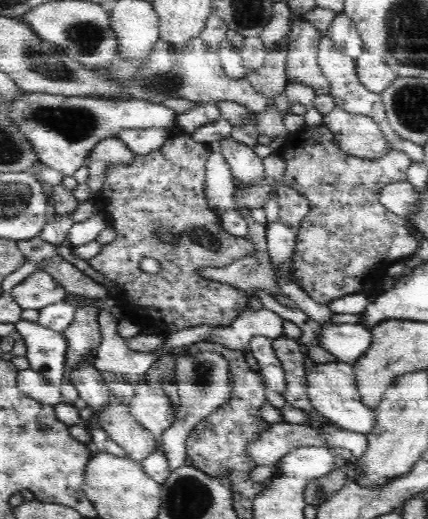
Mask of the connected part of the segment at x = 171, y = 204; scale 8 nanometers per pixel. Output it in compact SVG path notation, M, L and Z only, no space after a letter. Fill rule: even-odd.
M180 132L179 134L172 135L165 142L164 147L160 148L160 151L151 152L150 155L136 155L129 165L110 165L107 168L104 186L102 187L100 194L109 201L107 202L104 210L102 210L102 214L109 223L109 226L116 230L117 236L109 244L103 245L102 250L96 256L88 259L87 262L90 266L92 266L92 268L94 268L94 270L96 270L96 272L100 272L102 276L106 276L108 280L111 280L114 284L119 286L121 292L117 296L121 301L121 308L123 311L122 318L131 320L139 327L140 330L143 328L150 329L152 327L152 329L155 329L157 334L172 335L176 332L191 330L192 328L198 326L210 326L214 328L221 328L224 326L228 327L231 326L231 324L236 321L236 318L245 310L245 306L249 300L245 291L236 289L229 284L204 278L200 275L200 273L198 273L200 268L222 268L222 266L228 266L228 264L232 264L232 262L236 262L236 260L240 260L240 258L250 256L250 254L256 250L256 247L254 247L254 243L251 239L234 236L232 233L226 232L226 230L222 228L219 215L216 215L208 208L208 203L206 202L204 194L203 180L205 179L205 164L210 156L210 153L211 149L207 144L192 140L191 133ZM160 228L164 228L164 230L168 230L168 232L172 234L172 244L166 243L158 237L158 230L160 230ZM144 258L154 258L154 260L158 260L160 263L160 271L157 274L150 274L140 269L140 264L142 264L142 260L144 260Z

